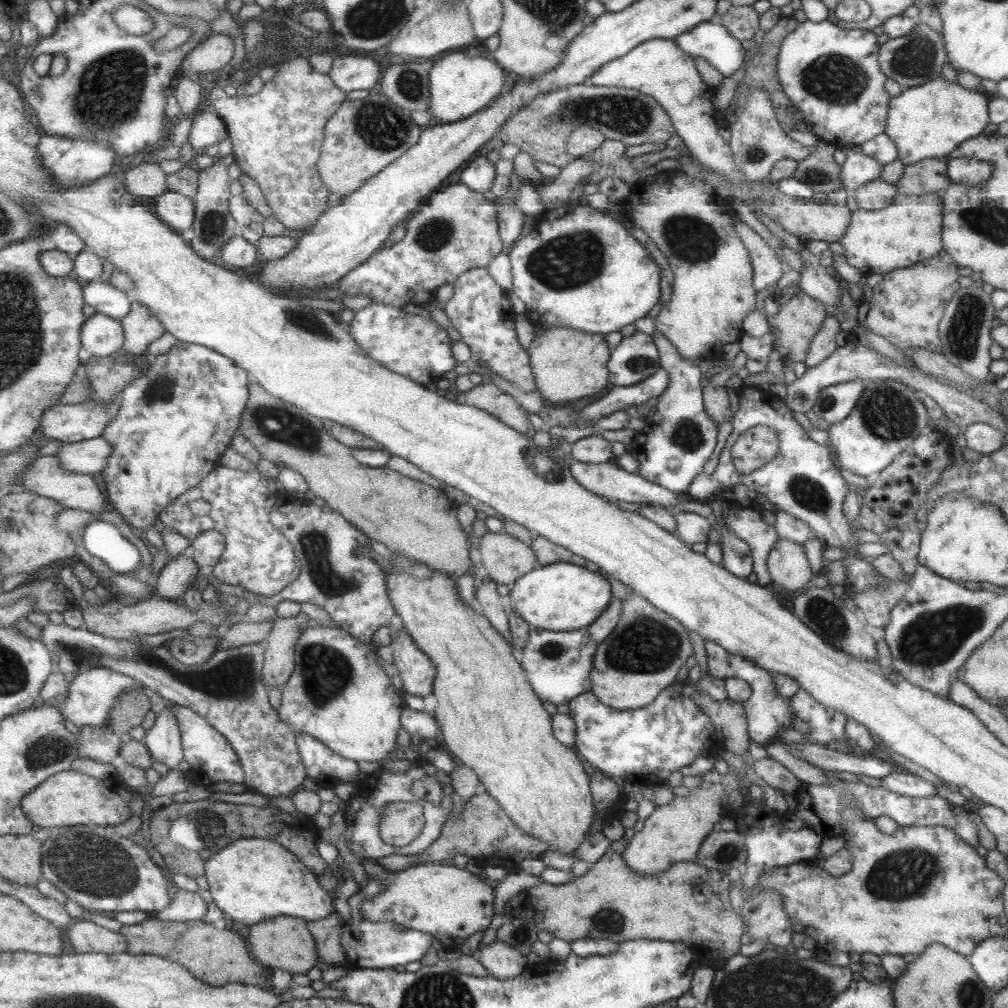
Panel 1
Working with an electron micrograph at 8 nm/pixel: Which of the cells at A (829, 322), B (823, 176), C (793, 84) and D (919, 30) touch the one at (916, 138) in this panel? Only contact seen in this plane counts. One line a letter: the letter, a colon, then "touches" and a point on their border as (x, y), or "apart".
A: apart
B: apart
C: touches (886, 114)
D: touches (921, 83)

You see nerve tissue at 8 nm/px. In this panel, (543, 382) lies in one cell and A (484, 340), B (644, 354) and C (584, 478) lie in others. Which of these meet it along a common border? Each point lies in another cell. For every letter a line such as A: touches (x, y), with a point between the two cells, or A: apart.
A: touches (530, 369)
B: touches (606, 367)
C: apart

